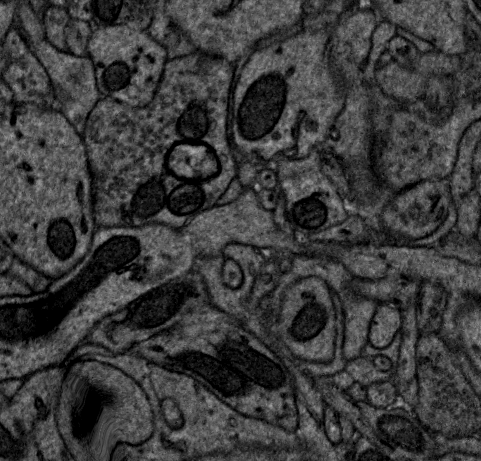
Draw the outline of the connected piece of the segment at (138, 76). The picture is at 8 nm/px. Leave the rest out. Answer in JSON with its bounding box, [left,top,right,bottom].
[88,24,168,108]

